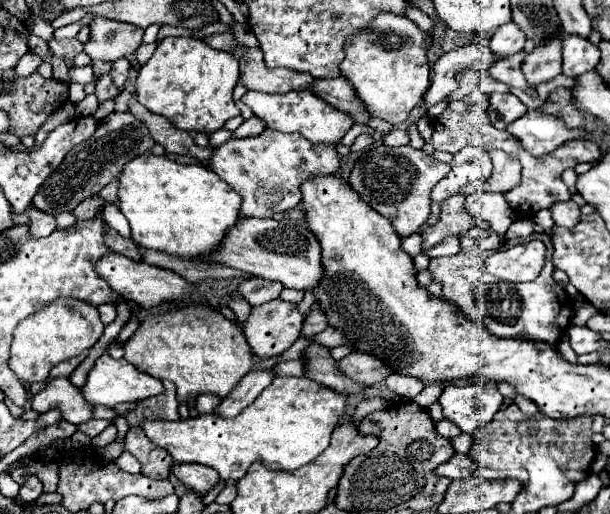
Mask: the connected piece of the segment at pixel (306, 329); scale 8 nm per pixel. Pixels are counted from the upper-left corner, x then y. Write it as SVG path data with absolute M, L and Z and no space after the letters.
M315 302L315 304L313 304L313 308L311 308L311 312L309 312L309 314L305 316L305 320L303 320L301 336L303 336L303 338L311 338L311 336L315 336L315 334L323 332L327 326L329 326L327 316L325 316L325 312L321 310L319 302Z

